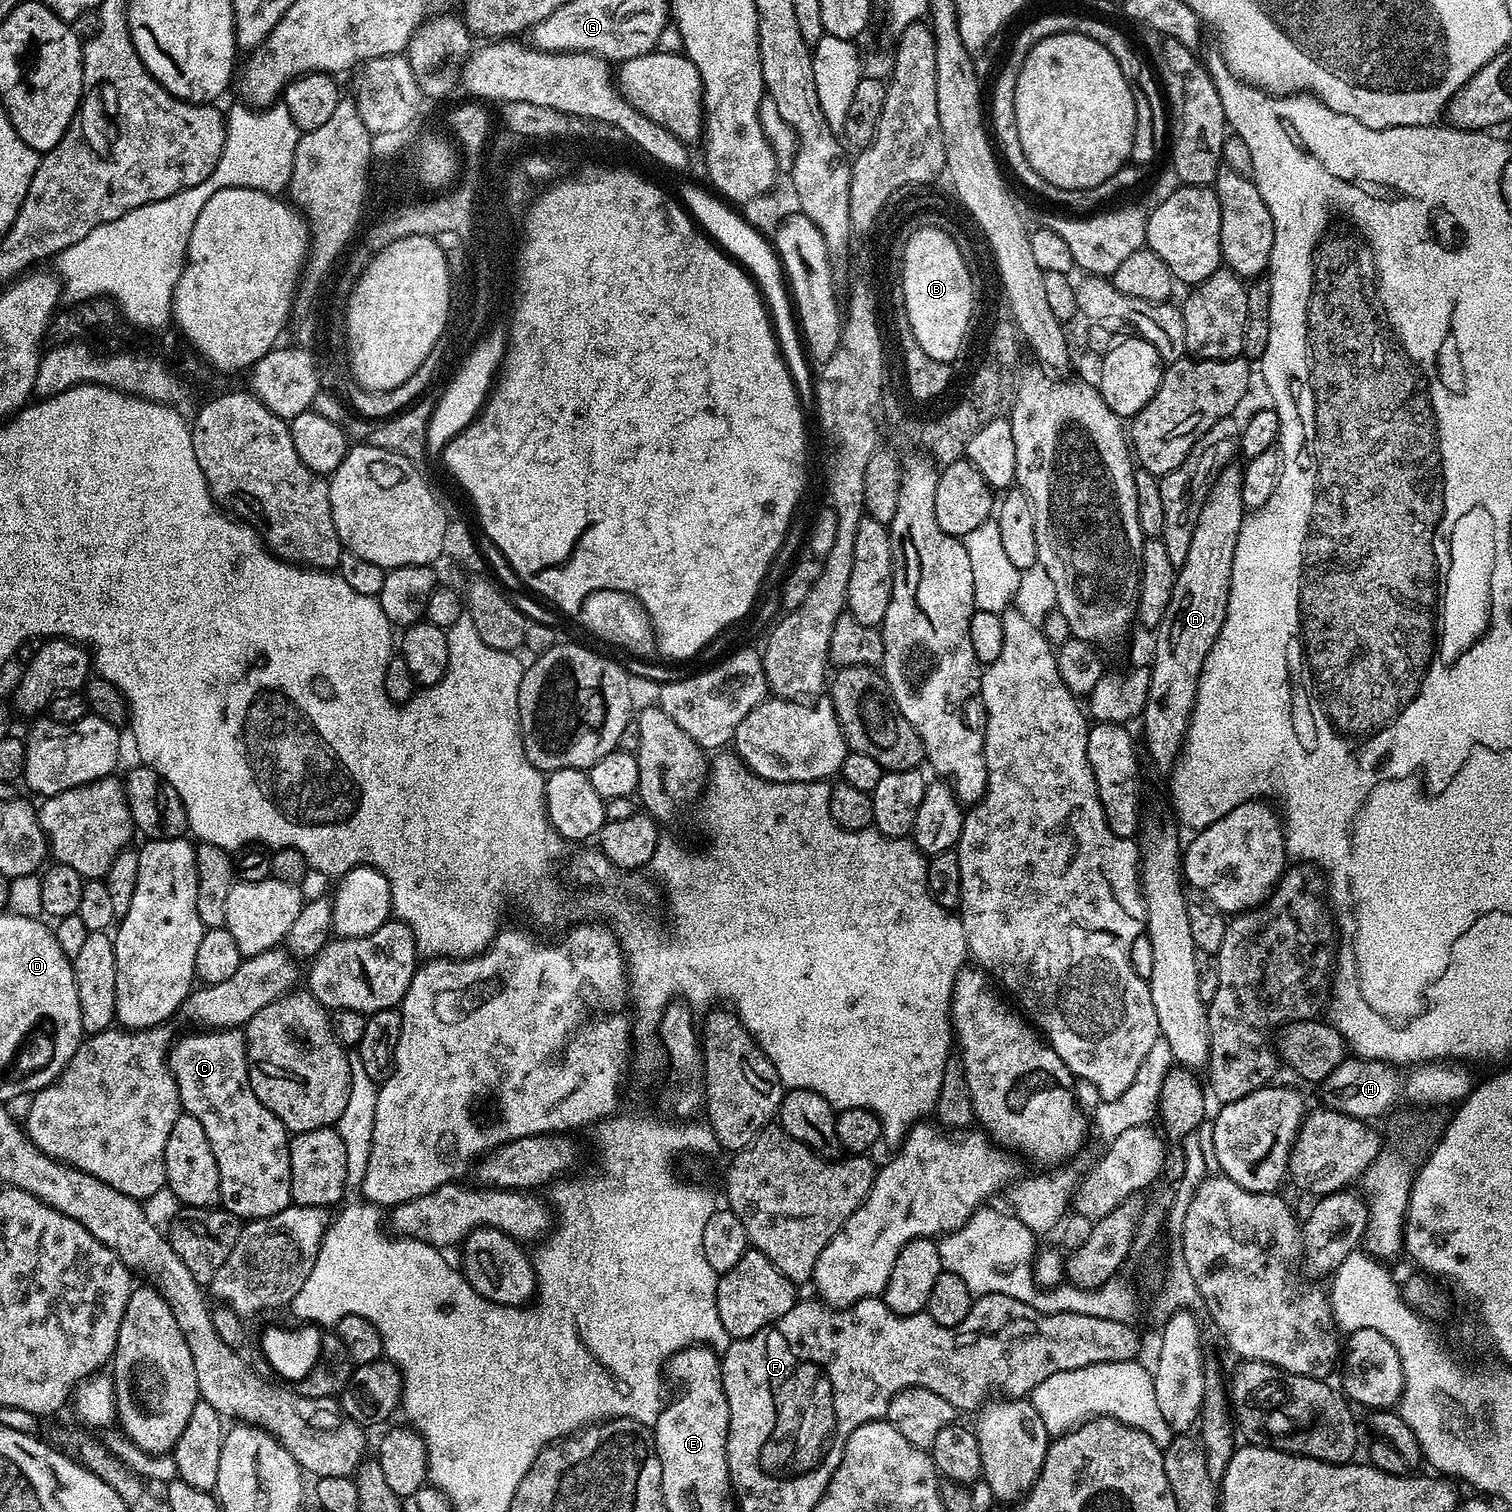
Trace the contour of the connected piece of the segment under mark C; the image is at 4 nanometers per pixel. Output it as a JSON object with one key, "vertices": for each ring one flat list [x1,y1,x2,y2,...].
{"vertices":[[221,1028,219,1030,196,1030,193,1036,184,1036,173,1043,168,1054,168,1065,176,1079,178,1094,180,1095,180,1107,187,1115,196,1116,198,1122,202,1122,202,1130,206,1130,206,1138,210,1138,210,1150,214,1150,214,1162,218,1162,218,1182,220,1183,219,1207,234,1214,241,1222,270,1218,282,1210,286,1210,293,1203,292,1175,290,1174,290,1146,288,1141,290,1133,284,1127,282,1121,276,1117,266,1105,254,1094,248,1077,248,1041,245,1033,238,1028]]}

